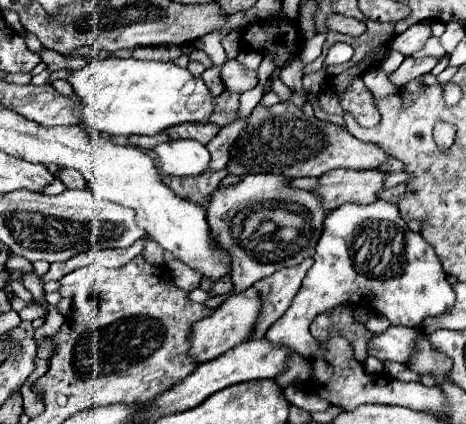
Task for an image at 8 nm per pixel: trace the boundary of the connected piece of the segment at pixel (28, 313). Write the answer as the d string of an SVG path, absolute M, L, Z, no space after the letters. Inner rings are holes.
M32 304L32 306L26 306L24 310L20 310L18 314L20 314L20 318L22 318L22 320L28 320L28 322L34 322L36 318L46 318L46 316L48 316L48 308Z

